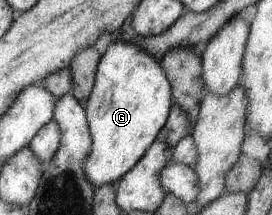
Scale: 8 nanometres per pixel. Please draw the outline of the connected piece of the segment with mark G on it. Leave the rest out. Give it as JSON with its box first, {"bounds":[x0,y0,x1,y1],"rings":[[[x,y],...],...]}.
{"bounds":[83,36,174,186],"rings":[[[117,36],[100,57],[95,83],[85,104],[93,144],[83,171],[94,186],[116,184],[162,135],[174,98],[161,62],[122,36]]]}

